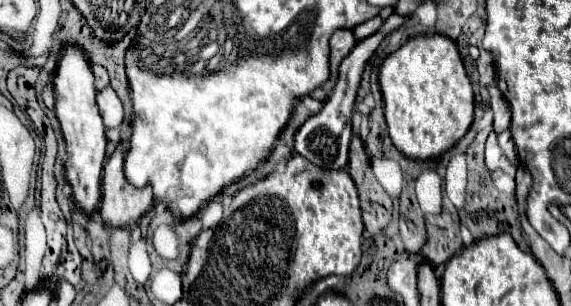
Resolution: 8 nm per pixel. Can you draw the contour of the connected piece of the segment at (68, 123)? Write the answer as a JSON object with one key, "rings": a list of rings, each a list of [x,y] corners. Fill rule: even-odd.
{"rings":[[[67,43],[61,51],[57,69],[53,71],[53,93],[55,93],[55,115],[61,123],[61,131],[67,143],[65,173],[73,189],[73,201],[85,211],[93,213],[101,197],[101,171],[105,161],[105,127],[95,103],[95,81],[91,63],[81,45]]]}

